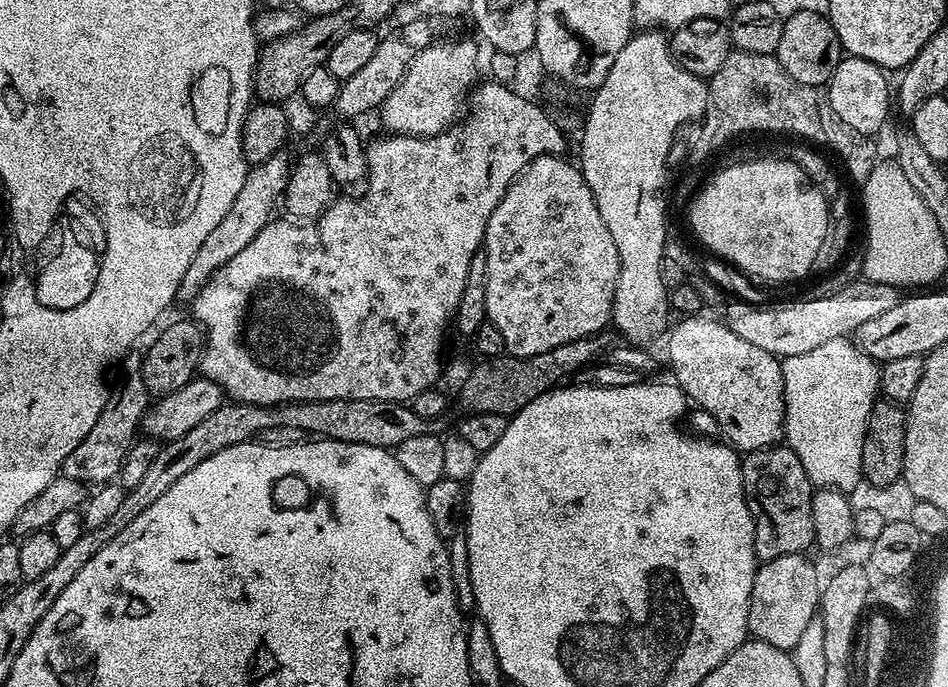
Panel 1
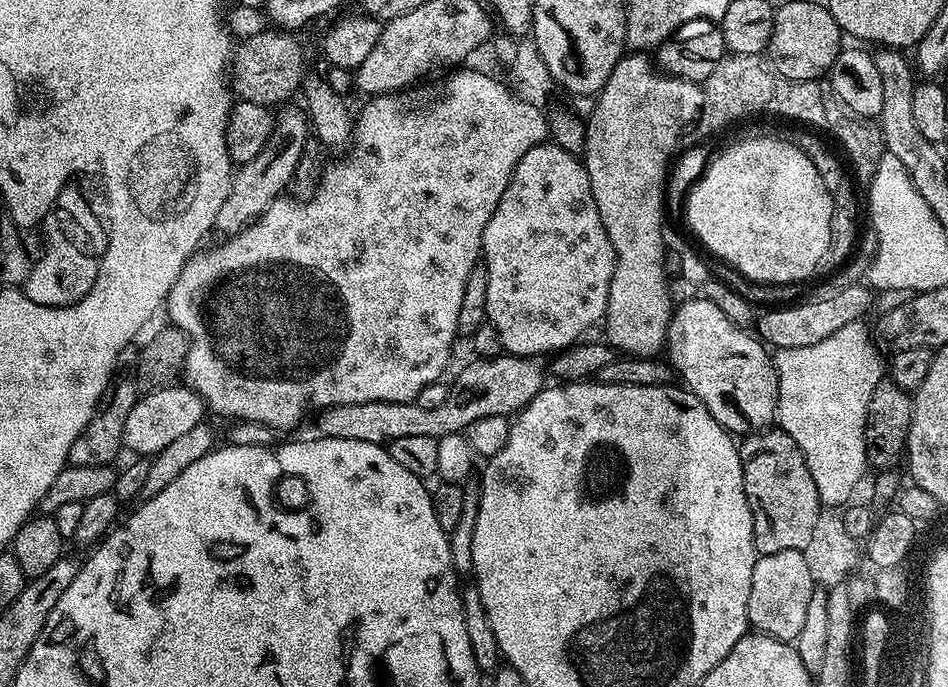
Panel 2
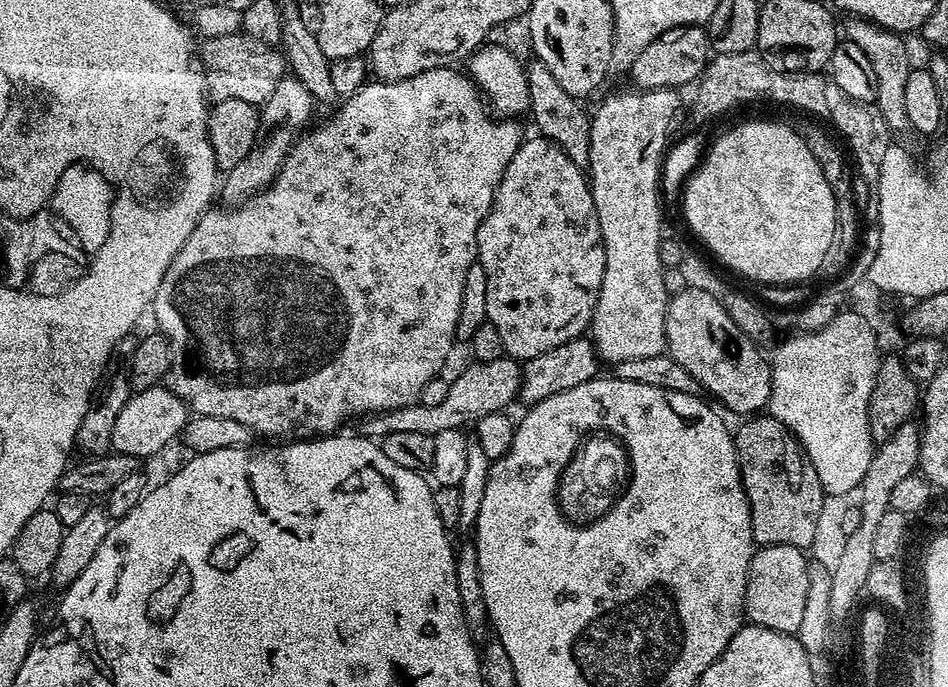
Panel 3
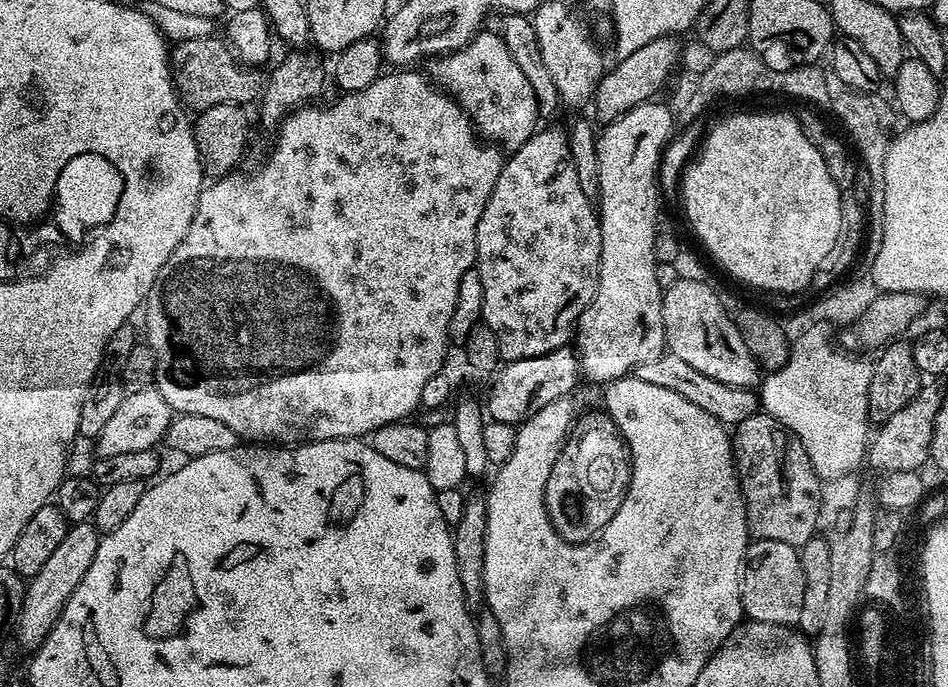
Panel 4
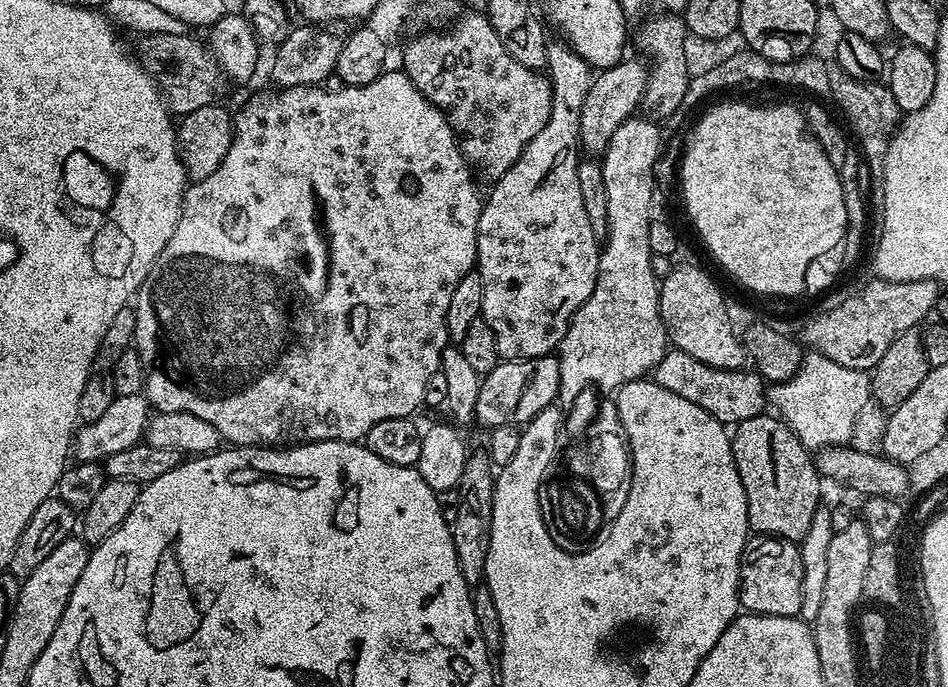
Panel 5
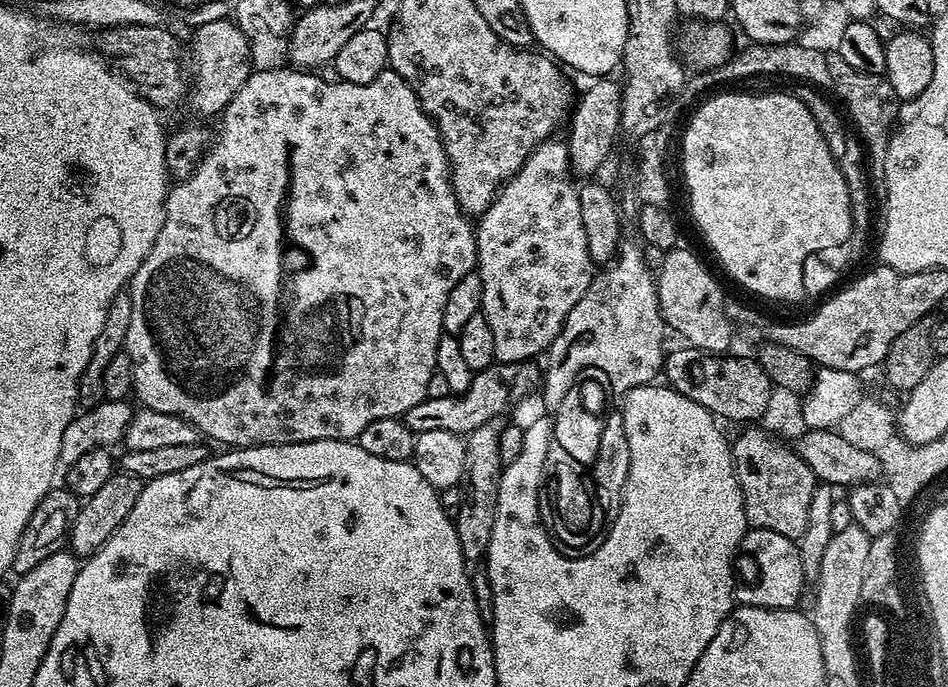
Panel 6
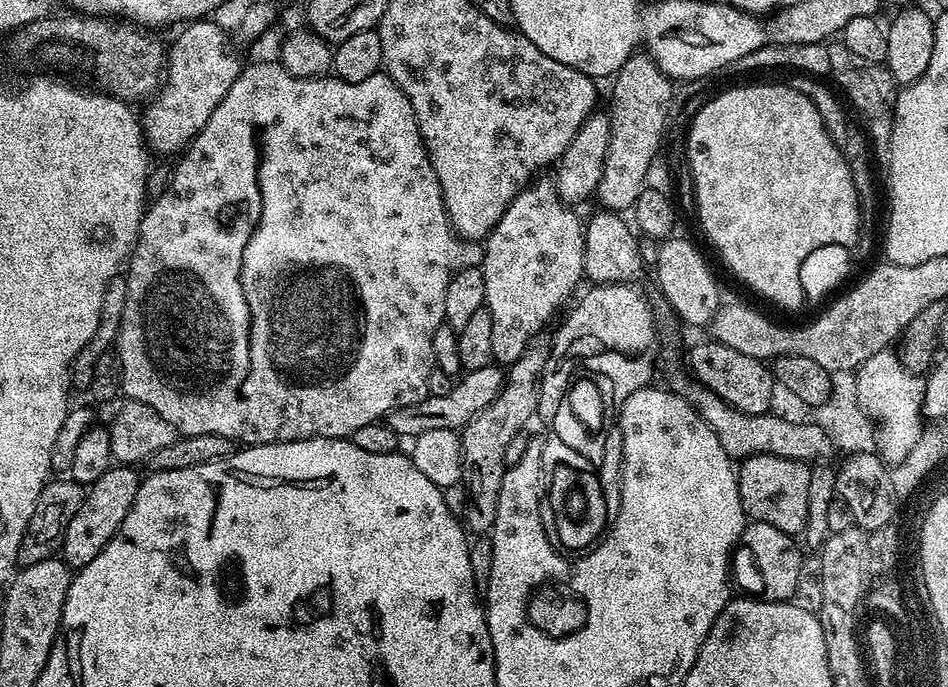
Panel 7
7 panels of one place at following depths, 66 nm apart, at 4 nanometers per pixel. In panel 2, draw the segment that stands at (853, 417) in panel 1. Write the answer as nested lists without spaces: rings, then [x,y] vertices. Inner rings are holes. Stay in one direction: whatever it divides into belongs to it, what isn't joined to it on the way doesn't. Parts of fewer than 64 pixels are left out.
[[[863,321],[847,323],[846,326],[842,326],[841,329],[836,330],[834,334],[830,334],[830,337],[824,338],[820,342],[814,343],[812,346],[780,348],[777,349],[773,355],[773,364],[776,368],[776,373],[778,374],[777,423],[784,432],[790,434],[790,436],[794,438],[795,444],[802,450],[803,456],[806,458],[807,469],[810,470],[811,477],[814,479],[814,484],[818,487],[820,501],[828,508],[840,508],[847,505],[852,489],[868,470],[868,463],[865,458],[865,426],[868,420],[870,395],[873,394],[874,390],[880,384],[880,381],[884,378],[886,366],[884,358],[881,358],[878,352],[879,347],[873,338],[871,329],[867,329],[865,326],[866,324]]]

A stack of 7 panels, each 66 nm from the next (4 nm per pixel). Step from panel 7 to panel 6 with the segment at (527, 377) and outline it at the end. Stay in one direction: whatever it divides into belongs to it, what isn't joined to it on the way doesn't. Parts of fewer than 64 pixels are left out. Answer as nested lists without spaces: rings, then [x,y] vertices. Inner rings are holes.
[[[499,419],[490,420],[487,424],[478,426],[478,430],[467,433],[466,436],[466,466],[462,481],[464,501],[461,502],[458,514],[454,517],[454,523],[458,542],[462,546],[462,554],[465,561],[468,562],[483,561],[487,557],[490,546],[490,534],[496,513],[496,495],[502,471],[502,465],[498,458],[501,427]]]

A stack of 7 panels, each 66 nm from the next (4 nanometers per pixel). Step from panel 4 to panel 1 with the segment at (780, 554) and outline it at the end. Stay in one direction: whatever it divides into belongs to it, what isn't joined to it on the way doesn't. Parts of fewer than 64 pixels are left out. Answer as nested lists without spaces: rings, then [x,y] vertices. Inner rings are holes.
[[[804,554],[783,556],[763,561],[757,567],[748,607],[748,630],[755,639],[785,650],[798,646],[798,638],[818,615],[822,591],[822,576],[820,580],[808,558]]]

